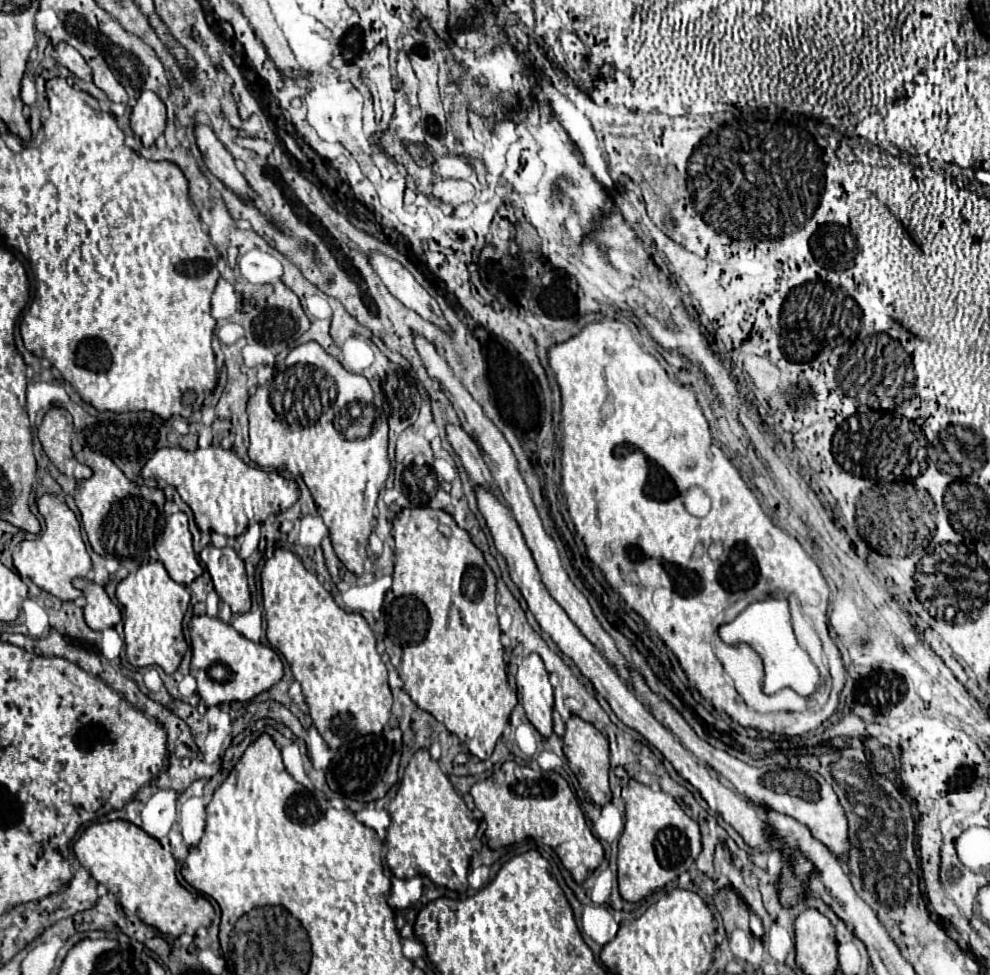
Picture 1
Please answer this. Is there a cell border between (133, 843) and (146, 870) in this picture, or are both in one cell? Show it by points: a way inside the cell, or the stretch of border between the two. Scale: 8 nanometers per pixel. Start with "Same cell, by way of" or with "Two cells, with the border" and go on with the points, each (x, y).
Same cell, by way of (137, 857)

